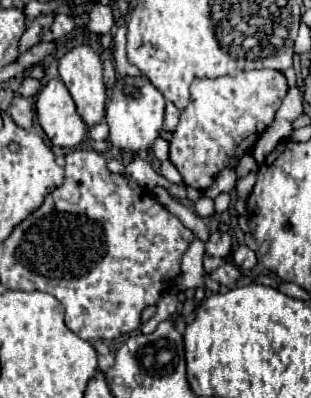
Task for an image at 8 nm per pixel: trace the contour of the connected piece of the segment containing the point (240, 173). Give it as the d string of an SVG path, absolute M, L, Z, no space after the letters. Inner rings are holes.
M244 154L235 168L237 178L240 179L252 171L257 171L258 167L251 154Z

